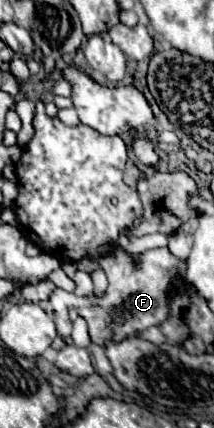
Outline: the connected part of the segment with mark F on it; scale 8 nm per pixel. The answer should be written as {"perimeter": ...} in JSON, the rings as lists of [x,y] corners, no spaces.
{"perimeter":[[[167,247],[151,249],[141,255],[129,255],[123,249],[115,249],[107,255],[101,255],[97,263],[109,277],[109,287],[103,295],[79,297],[65,289],[55,289],[50,303],[54,311],[54,323],[57,333],[63,339],[71,337],[71,327],[75,317],[83,317],[89,323],[89,335],[95,345],[105,345],[107,341],[125,341],[131,337],[139,337],[145,329],[153,325],[161,325],[169,319],[169,287],[173,283],[175,271],[183,269],[185,263],[175,259]]]}

